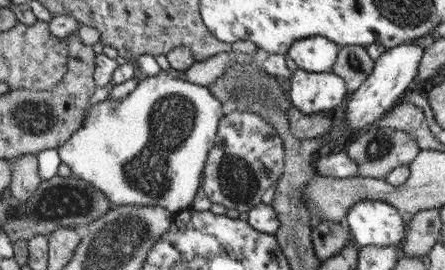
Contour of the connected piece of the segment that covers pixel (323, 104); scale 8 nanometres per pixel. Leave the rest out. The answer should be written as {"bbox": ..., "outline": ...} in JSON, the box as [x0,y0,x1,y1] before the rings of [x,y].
{"bbox":[290,71,348,115],"outline":[[[296,71],[292,73],[290,81],[290,101],[304,115],[324,113],[328,109],[338,107],[346,101],[348,89],[342,77],[330,73],[308,73]]]}

